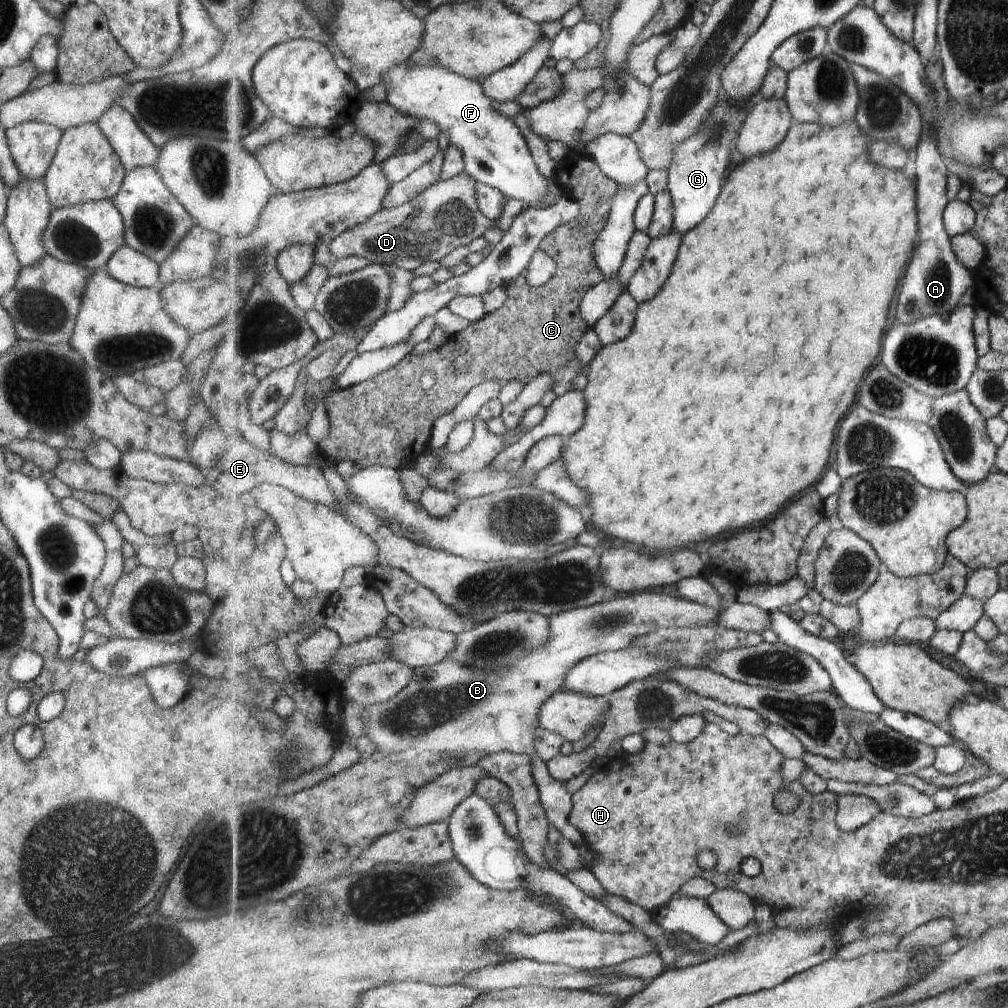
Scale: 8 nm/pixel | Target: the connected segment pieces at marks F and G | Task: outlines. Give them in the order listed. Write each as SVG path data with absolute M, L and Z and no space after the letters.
M407 60L394 66L382 77L380 84L387 88L386 101L401 112L437 121L441 130L448 132L451 145L461 150L465 172L476 181L499 189L509 199L527 201L536 208L536 202L546 197L548 180L539 172L522 130L493 108L482 83L443 67L411 67L409 63Z
M721 96L718 106L710 114L699 132L688 138L674 156L674 162L668 171L668 191L674 204L673 232L681 236L699 226L713 210L717 198L723 190L726 181L725 172L731 161L735 160L736 144L741 129L746 121L749 110L756 104L761 96L753 96L741 103L731 101L727 96Z

